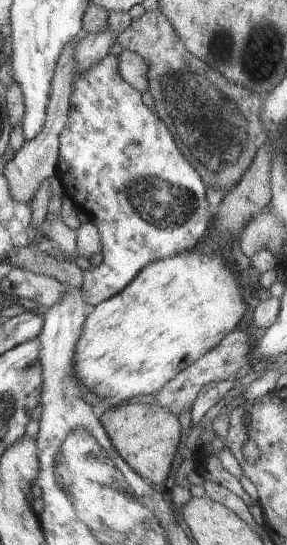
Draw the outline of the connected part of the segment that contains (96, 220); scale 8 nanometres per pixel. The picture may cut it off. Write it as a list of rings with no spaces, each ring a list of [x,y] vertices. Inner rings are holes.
[[[108,53],[98,65],[88,69],[84,75],[76,75],[73,78],[67,117],[68,123],[65,123],[64,129],[60,134],[60,147],[58,149],[57,177],[61,181],[63,193],[70,198],[69,201],[73,206],[76,206],[82,212],[84,218],[92,221],[98,227],[98,233],[100,233],[100,239],[102,239],[100,241],[102,243],[102,251],[99,257],[92,261],[91,267],[82,270],[82,277],[84,277],[84,283],[82,283],[81,287],[83,298],[86,303],[92,306],[120,293],[142,271],[142,268],[148,265],[148,263],[152,263],[153,260],[168,257],[168,255],[177,252],[191,250],[198,245],[209,231],[210,219],[213,214],[206,198],[207,187],[204,185],[202,178],[192,165],[188,163],[188,160],[182,155],[180,148],[174,143],[171,132],[166,123],[160,119],[155,107],[148,107],[144,104],[141,93],[120,77],[118,67],[120,67],[120,61],[118,61],[115,55]]]

